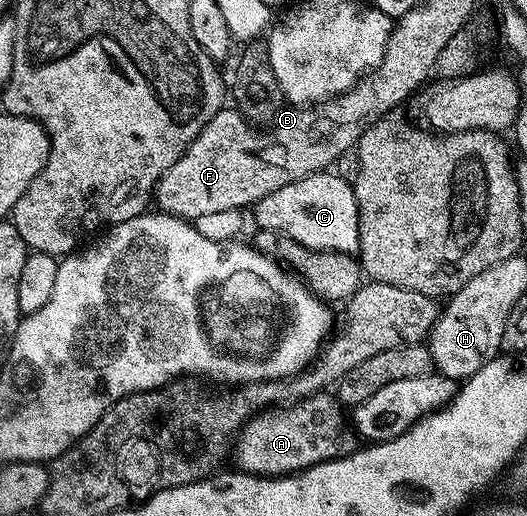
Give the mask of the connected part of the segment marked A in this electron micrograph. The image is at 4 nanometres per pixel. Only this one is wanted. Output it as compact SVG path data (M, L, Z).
M313 394L297 399L287 406L276 406L253 415L234 440L236 460L240 463L239 471L252 477L288 478L293 474L307 473L325 462L337 459L341 455L340 435L344 432L344 416L340 413L341 405L324 395Z

